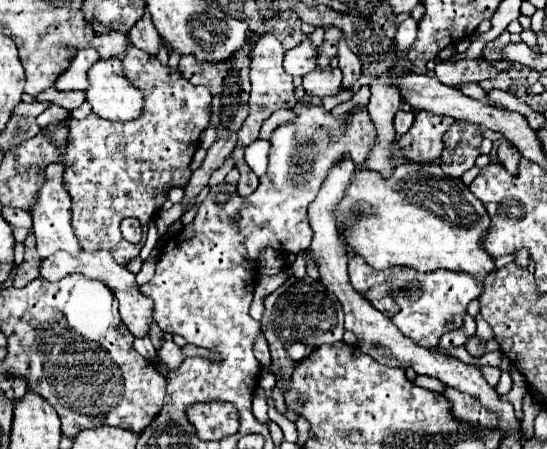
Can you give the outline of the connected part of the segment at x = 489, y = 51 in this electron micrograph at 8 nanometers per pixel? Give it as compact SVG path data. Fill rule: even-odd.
M504 31L498 39L494 39L494 41L490 41L490 43L484 45L482 55L484 55L486 59L490 59L490 61L502 61L502 59L504 59L504 57L502 57L502 49L504 49L504 45L508 45L508 41L510 41L510 33Z

